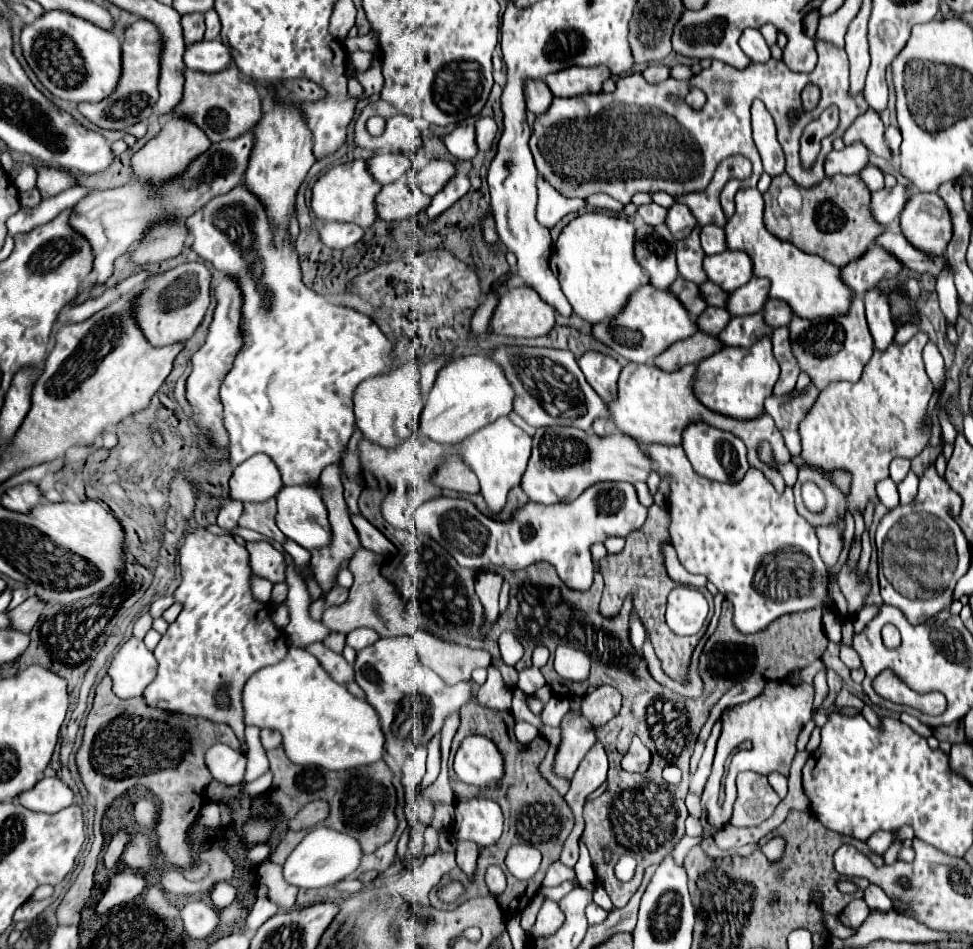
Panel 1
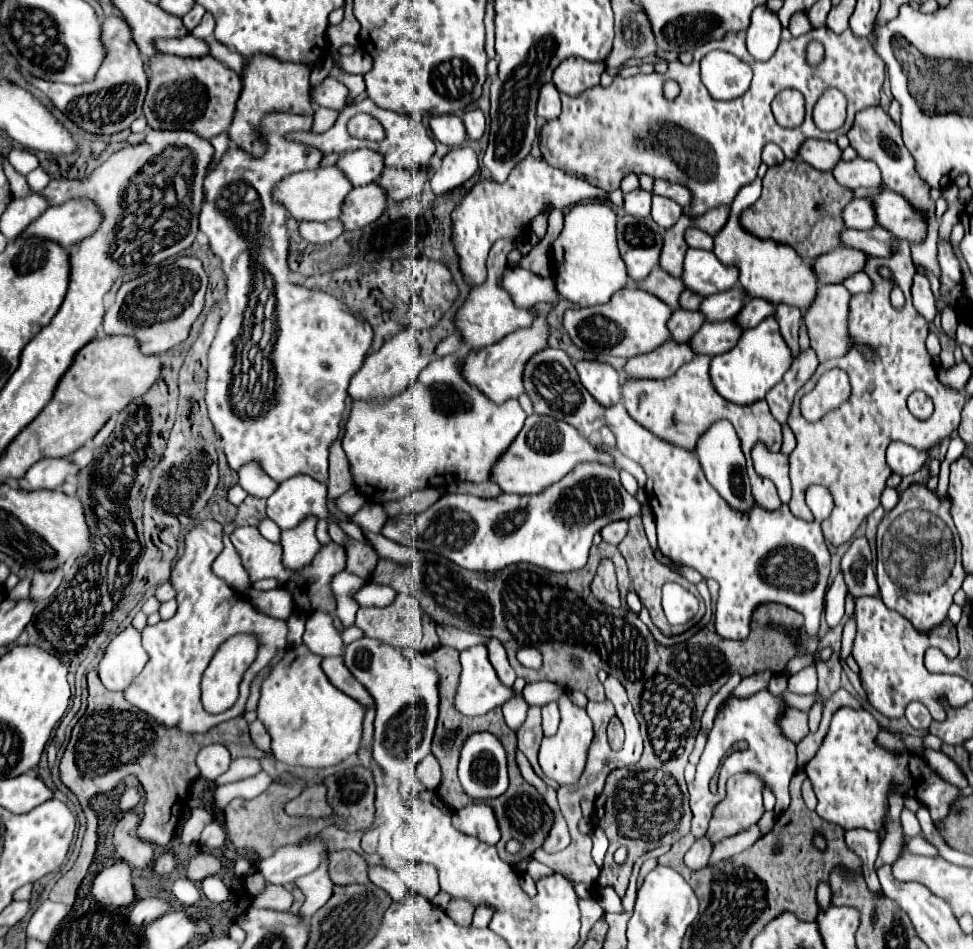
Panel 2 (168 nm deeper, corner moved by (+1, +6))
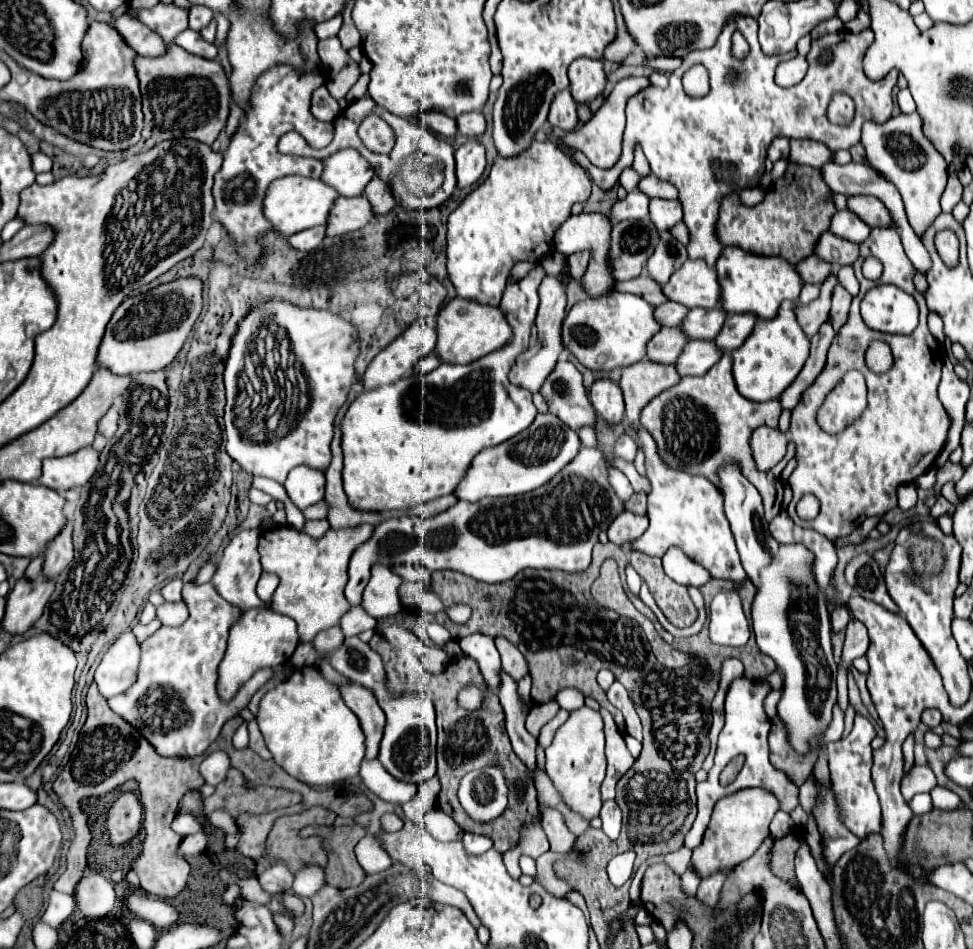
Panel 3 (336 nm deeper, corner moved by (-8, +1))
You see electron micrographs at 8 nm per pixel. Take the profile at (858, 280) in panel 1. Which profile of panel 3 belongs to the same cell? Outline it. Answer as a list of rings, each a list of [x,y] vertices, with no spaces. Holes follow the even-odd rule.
[[[808,256],[806,260],[802,260],[802,264],[796,266],[796,272],[800,274],[802,282],[810,282],[810,284],[822,284],[822,280],[826,280],[832,274],[830,264],[814,256]]]

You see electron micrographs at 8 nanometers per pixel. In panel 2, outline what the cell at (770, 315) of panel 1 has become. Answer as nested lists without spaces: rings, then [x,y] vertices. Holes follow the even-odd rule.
[[[747,299],[741,313],[735,317],[743,329],[759,325],[769,315],[775,315],[773,303],[765,303],[765,299]]]

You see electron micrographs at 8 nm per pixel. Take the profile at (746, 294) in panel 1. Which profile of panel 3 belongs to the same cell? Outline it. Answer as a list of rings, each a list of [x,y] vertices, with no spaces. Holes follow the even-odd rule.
[[[694,308],[686,314],[686,320],[682,320],[678,328],[686,334],[688,340],[714,340],[724,320],[726,312],[722,308],[712,308],[712,310]]]

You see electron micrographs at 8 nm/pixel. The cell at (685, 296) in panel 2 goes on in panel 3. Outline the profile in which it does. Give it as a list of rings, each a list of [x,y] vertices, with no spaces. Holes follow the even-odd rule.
[[[666,302],[654,310],[654,318],[660,326],[678,326],[682,318],[688,314],[688,308],[676,302]]]

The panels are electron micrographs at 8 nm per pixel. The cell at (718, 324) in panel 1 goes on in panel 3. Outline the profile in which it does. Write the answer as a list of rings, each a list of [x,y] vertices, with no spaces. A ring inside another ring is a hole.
[[[660,328],[646,346],[646,356],[658,364],[674,364],[688,338],[678,328]]]

